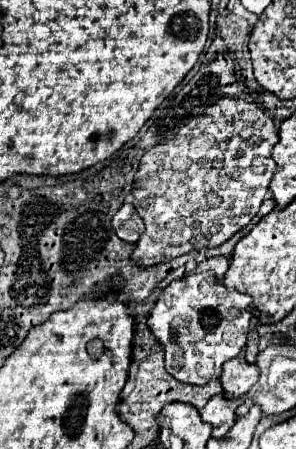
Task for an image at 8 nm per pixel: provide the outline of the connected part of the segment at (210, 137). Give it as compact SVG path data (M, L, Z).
M222 98L220 102L212 104L202 116L196 116L188 124L184 124L170 140L148 150L140 160L140 168L132 184L134 206L146 224L146 230L136 242L134 258L144 266L152 266L190 250L220 246L234 232L244 228L258 212L264 200L264 192L274 174L272 148L276 142L276 126L260 106L240 98Z

